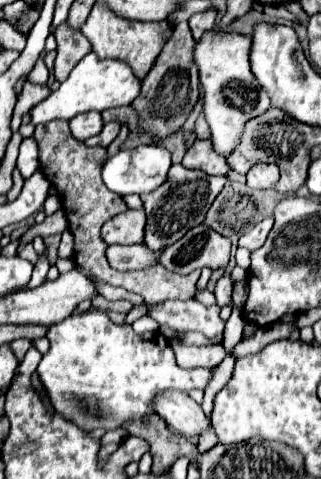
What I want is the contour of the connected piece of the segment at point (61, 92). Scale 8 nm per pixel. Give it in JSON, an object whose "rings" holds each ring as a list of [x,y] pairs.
{"rings":[[[95,52],[81,58],[81,62],[71,70],[69,78],[51,92],[43,102],[31,108],[31,122],[45,124],[49,120],[71,120],[73,116],[89,110],[107,110],[131,104],[141,92],[141,80],[133,74],[131,66],[123,60],[99,60]]]}

